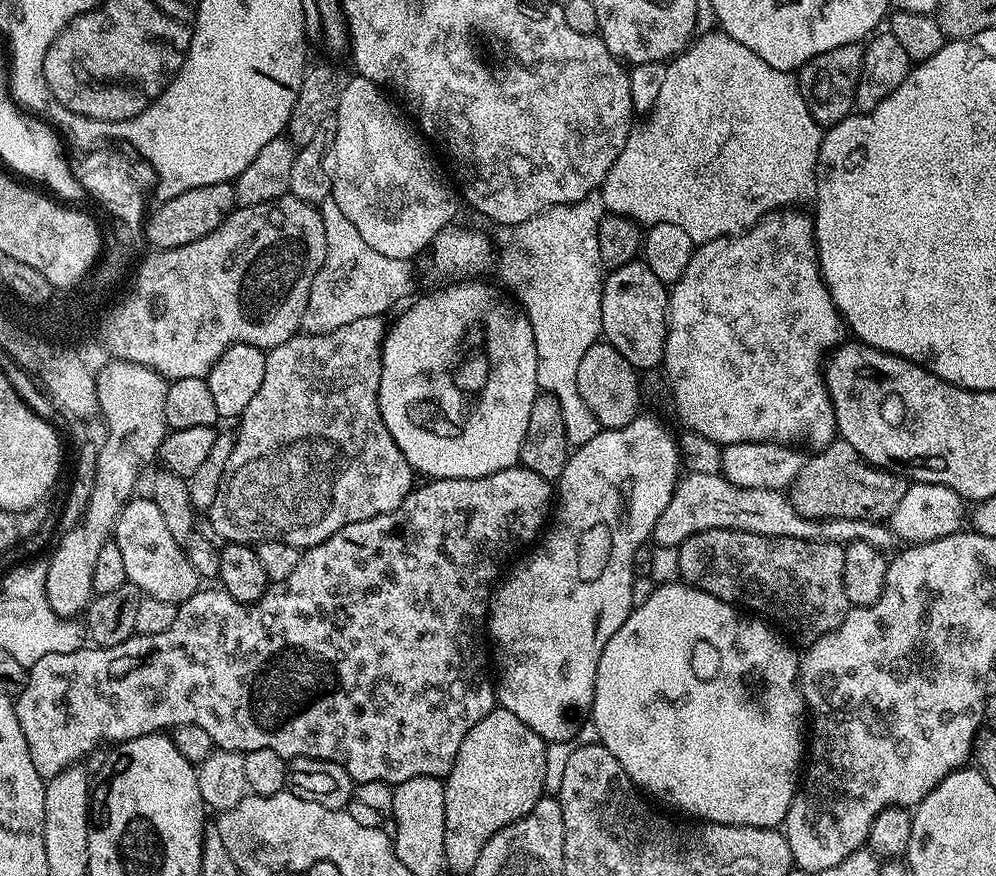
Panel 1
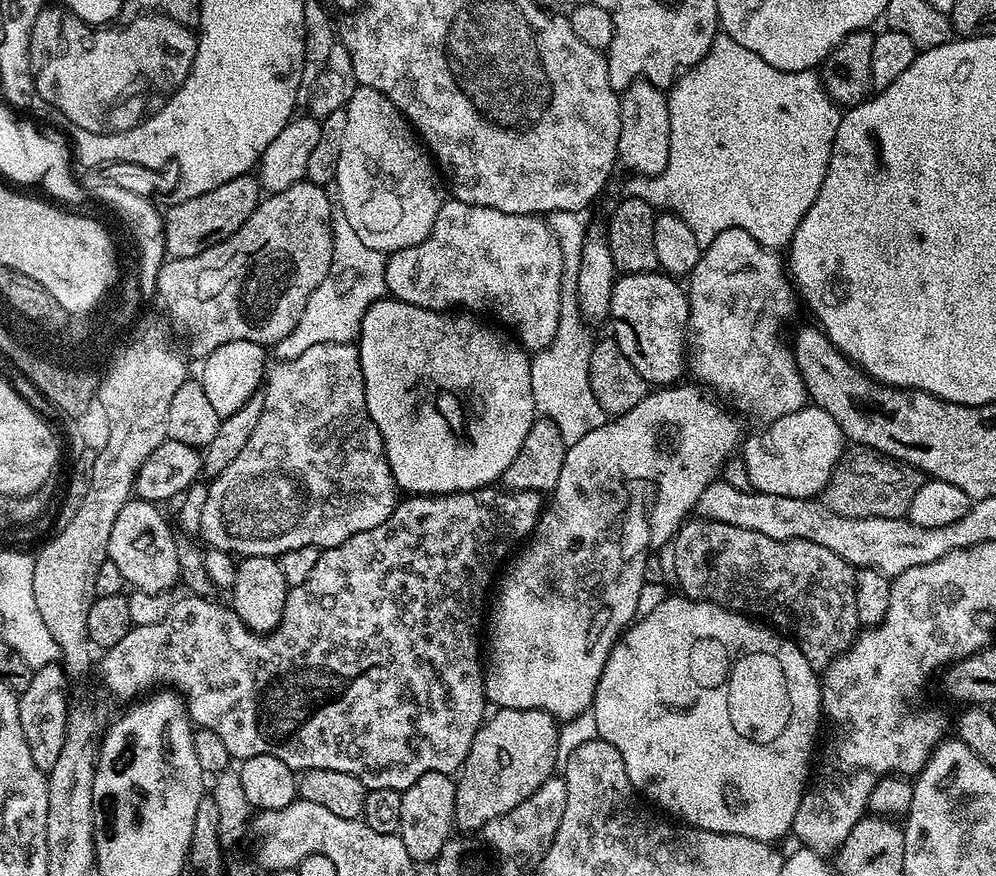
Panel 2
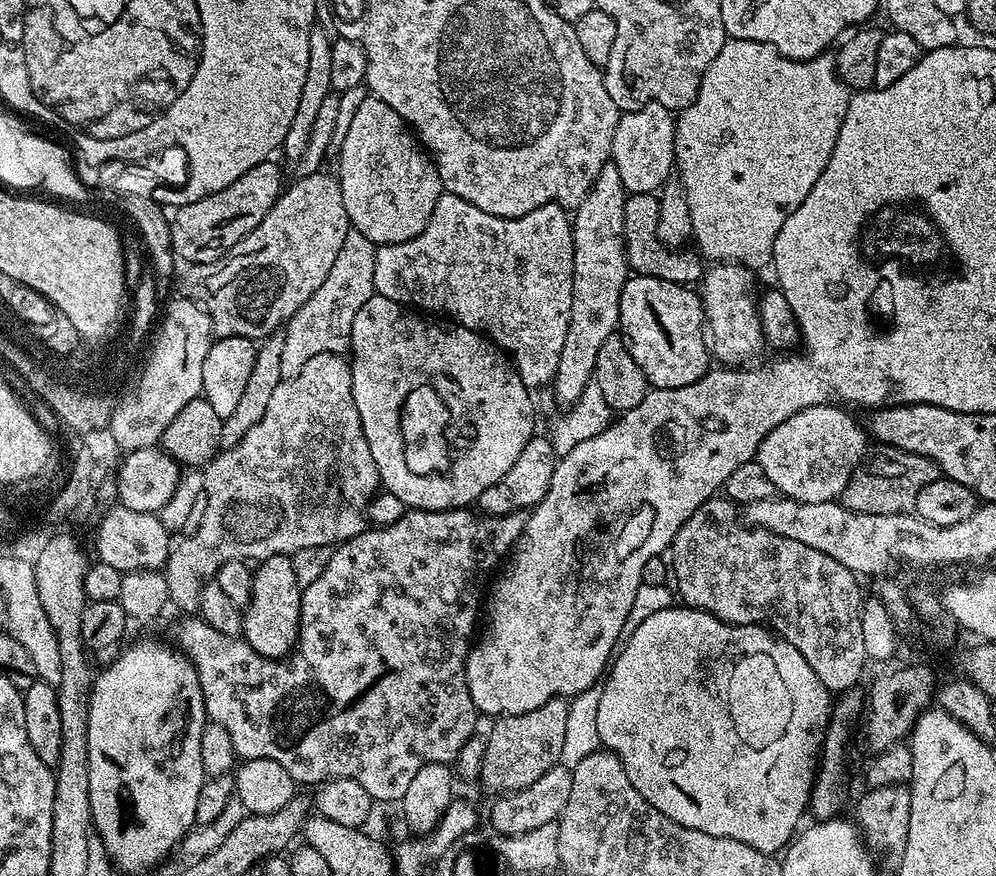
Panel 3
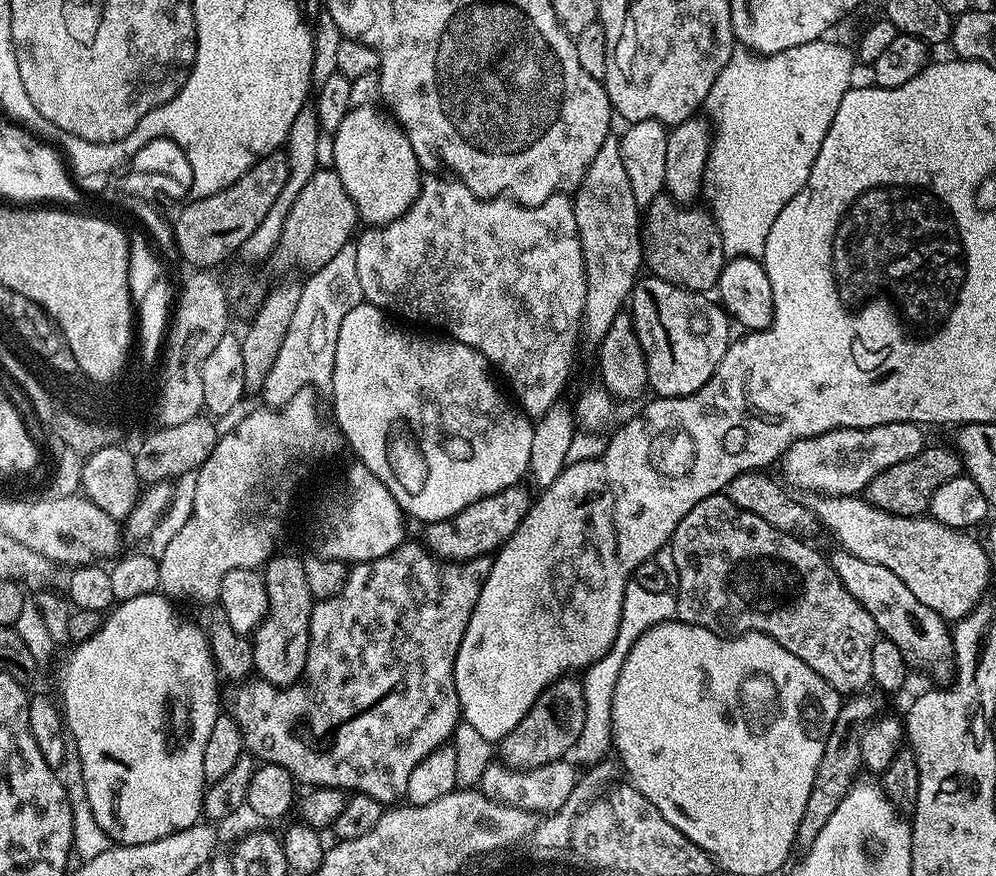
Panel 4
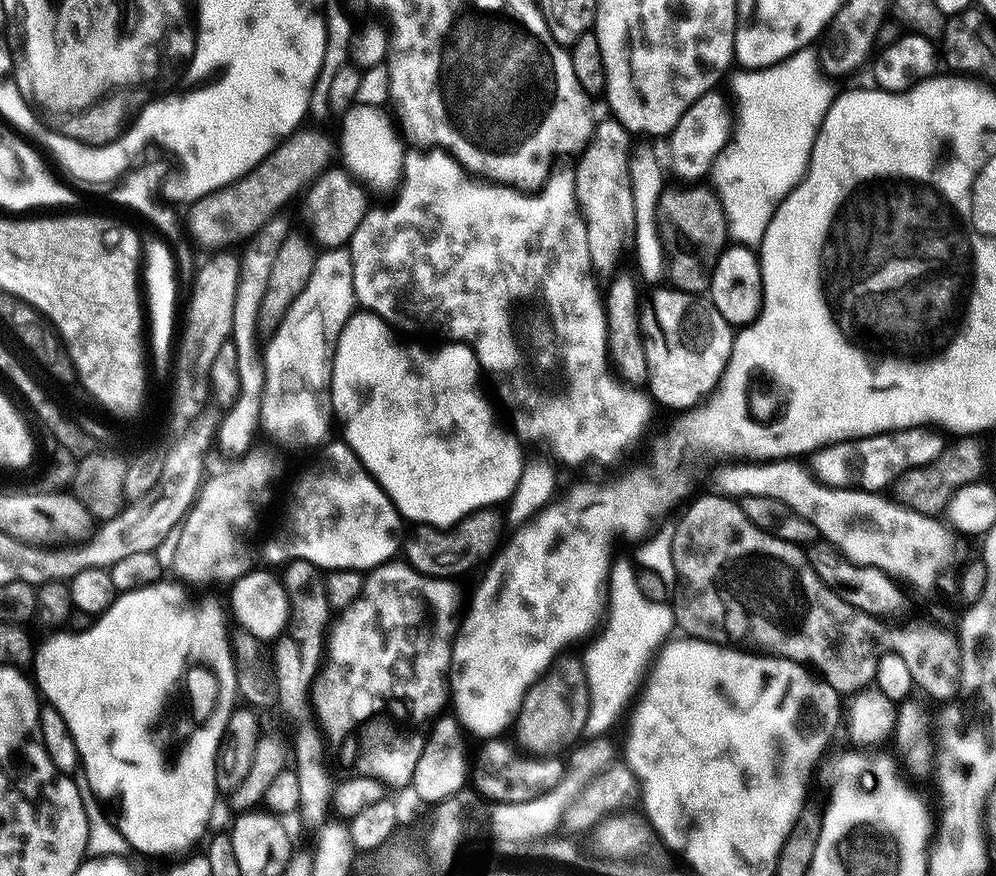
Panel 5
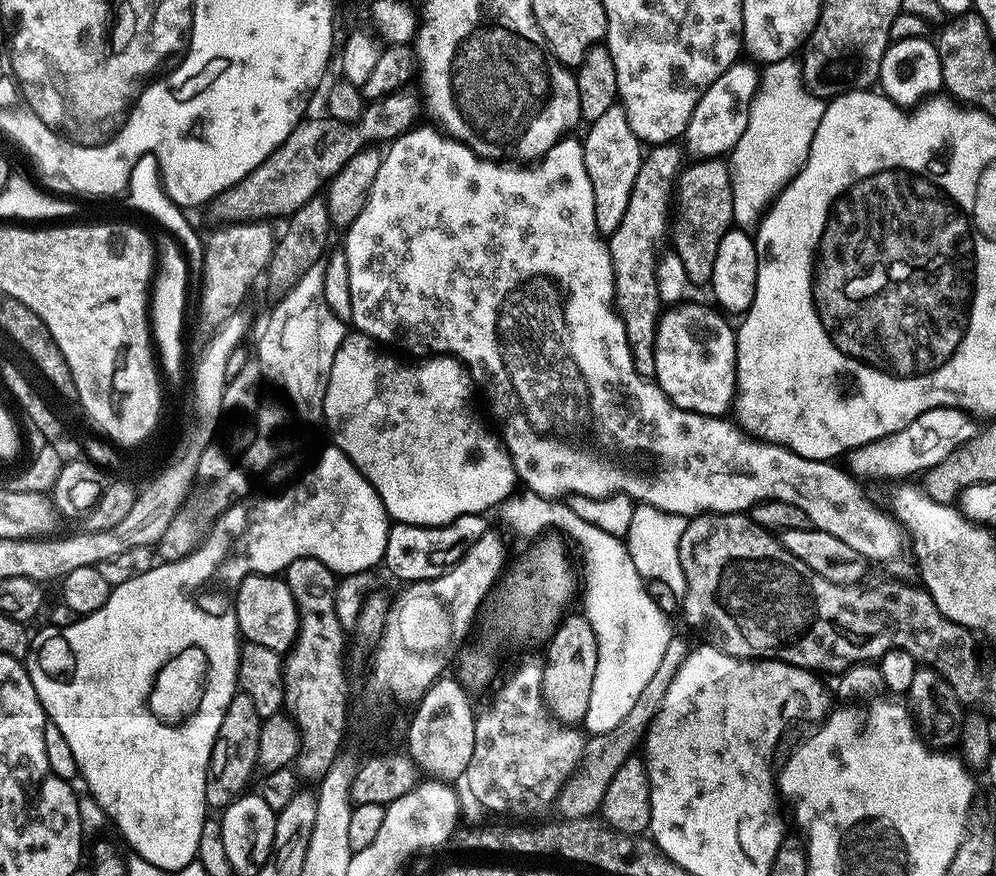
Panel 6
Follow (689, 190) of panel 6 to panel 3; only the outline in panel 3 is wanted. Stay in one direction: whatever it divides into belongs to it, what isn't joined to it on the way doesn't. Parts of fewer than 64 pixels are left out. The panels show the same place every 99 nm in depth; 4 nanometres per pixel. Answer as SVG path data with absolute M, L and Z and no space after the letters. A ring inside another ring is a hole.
M634 192L625 195L622 210L622 230L624 231L624 253L628 267L635 275L662 278L685 286L696 286L703 281L706 264L695 251L668 248L658 238L660 202L651 192Z

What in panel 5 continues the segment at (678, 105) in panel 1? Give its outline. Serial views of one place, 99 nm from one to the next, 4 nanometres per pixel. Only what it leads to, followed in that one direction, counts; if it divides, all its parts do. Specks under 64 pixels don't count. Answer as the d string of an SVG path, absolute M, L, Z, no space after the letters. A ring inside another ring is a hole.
M811 47L801 48L769 68L737 71L737 76L732 80L737 100L734 131L731 140L712 164L710 182L724 206L728 235L737 244L759 246L766 234L766 226L770 226L770 218L774 218L778 206L795 190L808 169L816 132L822 126L834 99L833 81L824 75L820 59L812 51Z

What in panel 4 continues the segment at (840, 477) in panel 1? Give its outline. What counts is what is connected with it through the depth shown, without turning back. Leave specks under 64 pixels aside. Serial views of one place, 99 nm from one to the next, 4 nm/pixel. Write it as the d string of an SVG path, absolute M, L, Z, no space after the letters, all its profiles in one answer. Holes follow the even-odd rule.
M928 446L914 458L882 470L882 474L878 474L868 484L868 503L895 516L923 517L928 512L930 498L934 498L938 486L943 486L945 482L950 482L950 478L961 475L962 461L951 447L948 448Z

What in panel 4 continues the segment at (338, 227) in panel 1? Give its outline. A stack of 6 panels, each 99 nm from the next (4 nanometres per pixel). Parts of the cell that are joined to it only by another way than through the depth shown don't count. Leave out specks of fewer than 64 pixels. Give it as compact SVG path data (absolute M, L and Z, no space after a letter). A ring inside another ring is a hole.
M350 242L326 266L315 269L308 281L303 281L301 298L295 308L294 318L283 339L282 348L278 351L274 362L276 372L270 370L265 384L268 386L267 396L291 396L308 389L320 390L324 380L332 380L334 370L334 354L338 346L338 330L342 330L342 318L354 310L364 300L362 282L358 282L358 258L355 243Z

